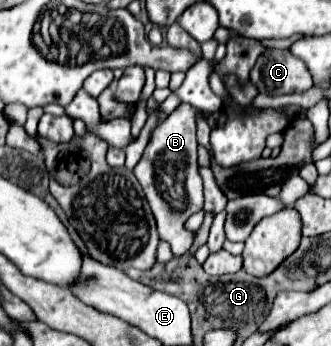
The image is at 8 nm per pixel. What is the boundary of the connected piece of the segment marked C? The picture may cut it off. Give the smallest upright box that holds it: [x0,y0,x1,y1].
[250,50,314,94]

